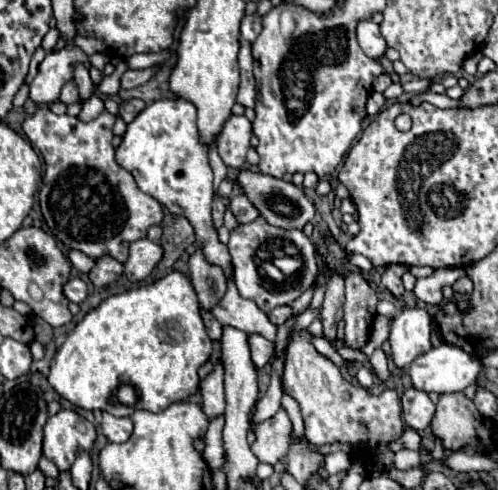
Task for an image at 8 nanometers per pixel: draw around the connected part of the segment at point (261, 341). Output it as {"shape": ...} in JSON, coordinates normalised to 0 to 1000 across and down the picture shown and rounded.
{"shape":[[[502,682],[498,686],[498,706],[502,706],[502,718],[506,718],[506,739],[514,751],[526,751],[534,739],[546,735],[550,727],[550,698],[534,694],[530,686],[522,682]]]}

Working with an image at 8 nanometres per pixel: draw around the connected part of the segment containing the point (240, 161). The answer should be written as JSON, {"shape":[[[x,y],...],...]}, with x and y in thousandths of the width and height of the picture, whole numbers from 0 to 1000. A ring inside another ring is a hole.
{"shape":[[[462,237],[450,253],[434,298],[438,314],[462,343],[486,343],[494,331],[494,306],[502,298],[506,253],[494,237]]]}

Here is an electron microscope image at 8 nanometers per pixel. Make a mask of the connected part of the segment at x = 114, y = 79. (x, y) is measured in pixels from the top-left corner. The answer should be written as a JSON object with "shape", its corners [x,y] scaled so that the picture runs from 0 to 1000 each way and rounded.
{"shape":[[[229,147],[225,155],[209,155],[205,171],[197,176],[197,188],[229,196],[241,184],[241,147]]]}

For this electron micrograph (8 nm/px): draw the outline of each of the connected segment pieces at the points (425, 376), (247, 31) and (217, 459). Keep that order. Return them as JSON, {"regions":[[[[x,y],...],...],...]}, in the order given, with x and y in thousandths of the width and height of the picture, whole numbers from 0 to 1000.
{"regions":[[[[867,706],[859,718],[843,722],[819,751],[827,788],[835,796],[847,796],[855,804],[863,800],[880,800],[880,804],[896,804],[896,800],[928,800],[936,788],[952,784],[960,763],[968,759],[968,739],[960,731],[944,731],[944,722],[936,722],[928,710],[920,706]]],[[[502,29],[502,33],[490,33],[486,41],[486,78],[506,86],[526,61],[526,37],[518,29]]],[[[446,849],[430,853],[418,869],[414,882],[414,914],[410,914],[408,935],[420,957],[436,957],[450,945],[450,912],[446,898],[446,878],[452,855]]]]}

